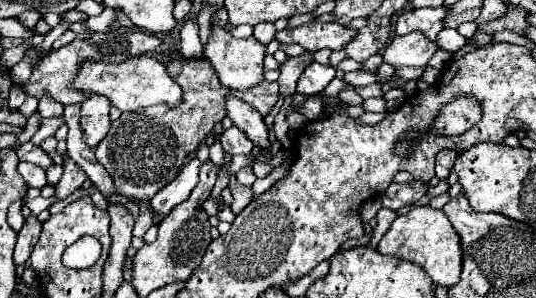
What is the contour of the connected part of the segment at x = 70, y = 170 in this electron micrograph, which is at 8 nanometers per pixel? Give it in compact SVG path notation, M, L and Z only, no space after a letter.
M63 155L63 161L65 161L65 165L63 165L65 171L63 171L61 181L57 183L57 193L55 193L55 197L59 197L59 199L69 197L87 179L87 175L83 175L83 169L77 163L73 163L67 155Z

